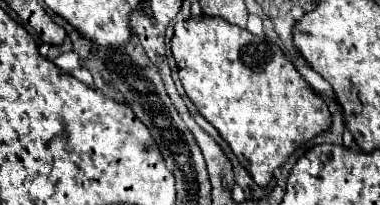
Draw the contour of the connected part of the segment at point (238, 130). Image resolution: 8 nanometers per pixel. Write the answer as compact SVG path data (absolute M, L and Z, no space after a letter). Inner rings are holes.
M219 17L187 19L175 25L171 51L177 61L179 77L187 97L229 143L239 163L251 173L253 181L259 187L267 187L273 171L281 167L299 145L327 131L331 125L331 113L325 101L303 81L303 77L283 55L283 51L265 37L251 35L249 31L239 29L237 25L231 25Z

